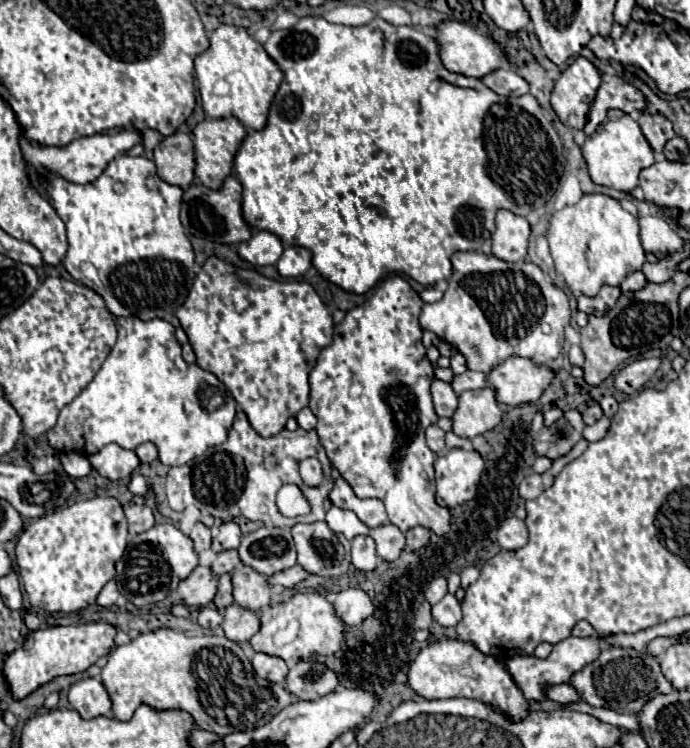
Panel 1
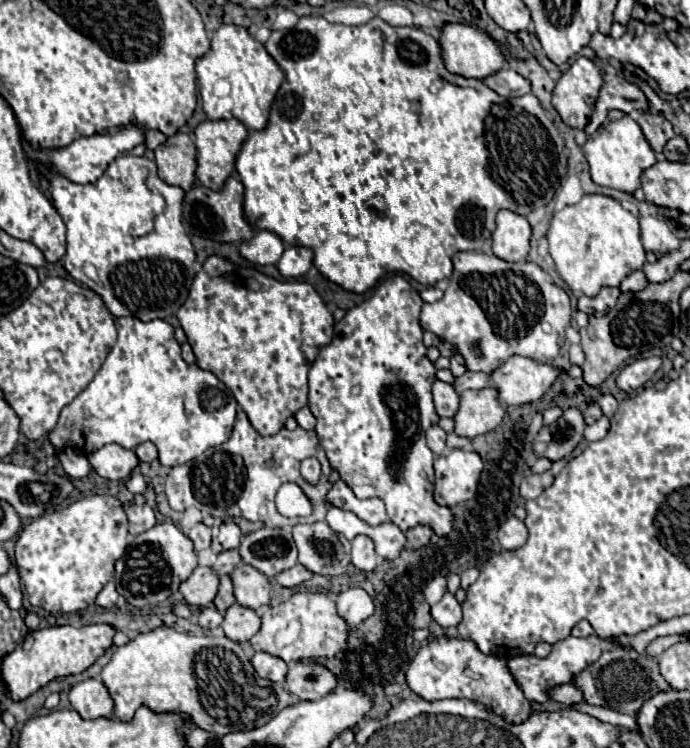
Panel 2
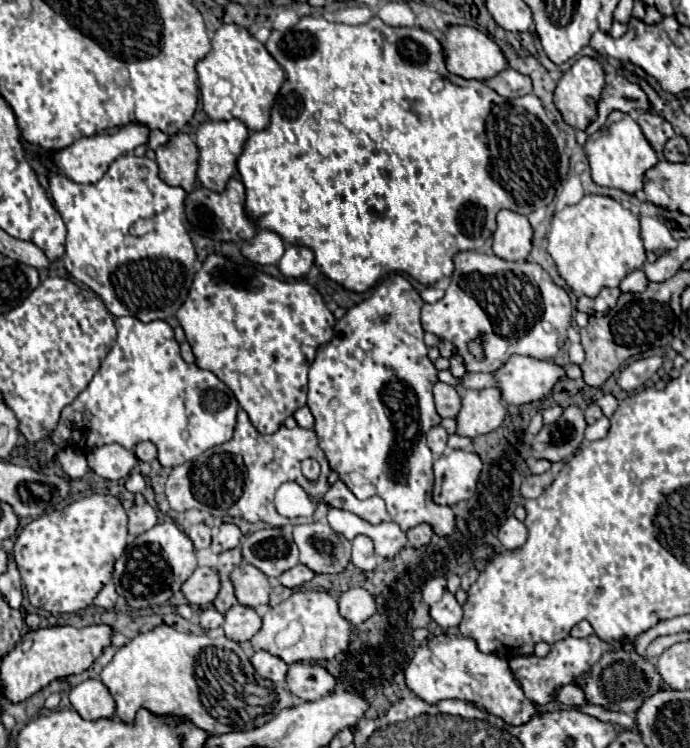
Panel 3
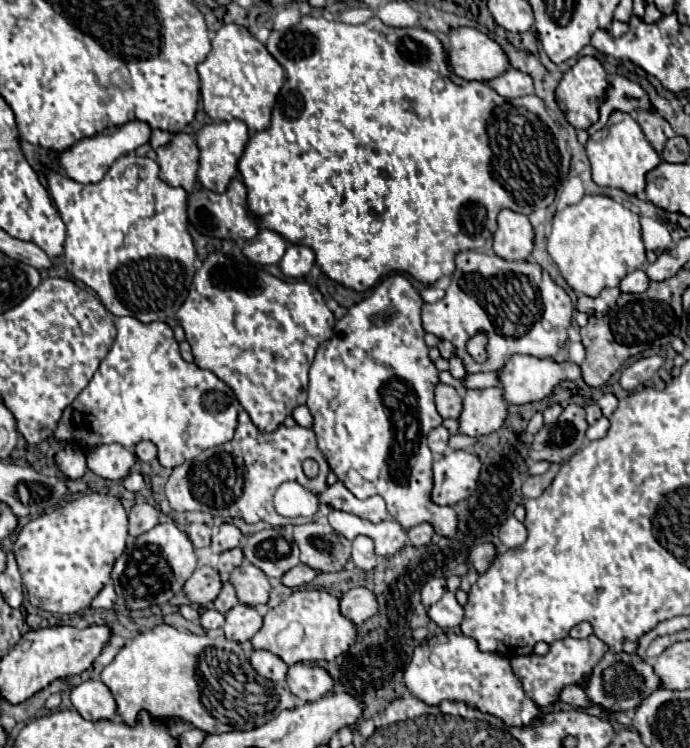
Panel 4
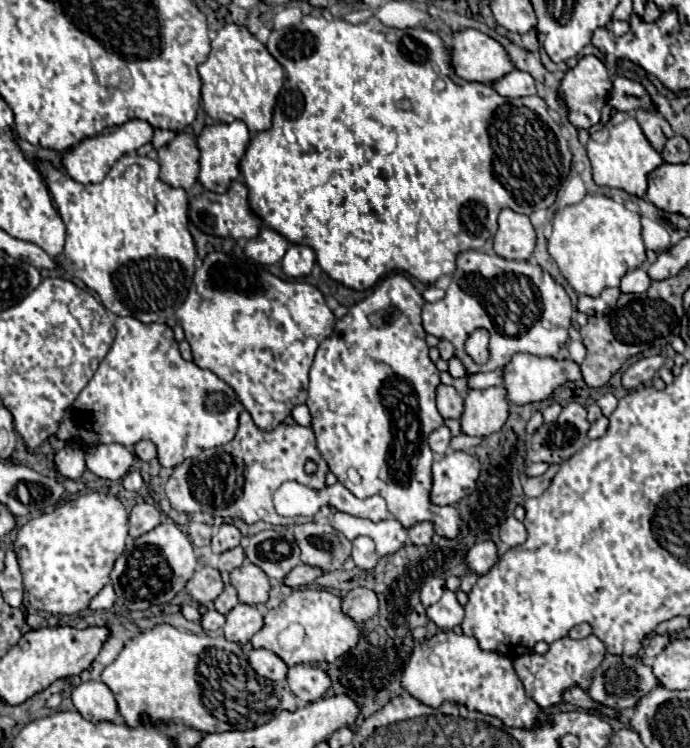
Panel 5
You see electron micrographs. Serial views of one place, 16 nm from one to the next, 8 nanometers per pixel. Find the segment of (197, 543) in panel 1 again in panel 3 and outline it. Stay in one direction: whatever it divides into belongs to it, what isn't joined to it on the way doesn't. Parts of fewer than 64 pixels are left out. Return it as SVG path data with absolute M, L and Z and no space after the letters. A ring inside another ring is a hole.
M194 524L190 528L188 536L194 542L194 548L196 550L202 550L202 548L208 548L210 546L210 528L206 524Z

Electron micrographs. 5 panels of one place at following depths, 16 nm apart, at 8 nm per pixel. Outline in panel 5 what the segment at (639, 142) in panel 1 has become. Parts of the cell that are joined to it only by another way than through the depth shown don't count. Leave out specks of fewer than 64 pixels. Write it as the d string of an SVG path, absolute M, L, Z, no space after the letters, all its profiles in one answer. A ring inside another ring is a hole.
M616 112L602 130L592 134L588 140L586 152L588 152L590 164L592 164L594 182L598 186L620 188L634 196L640 196L646 192L648 174L664 162L660 158L660 154L648 144L640 124L626 112Z

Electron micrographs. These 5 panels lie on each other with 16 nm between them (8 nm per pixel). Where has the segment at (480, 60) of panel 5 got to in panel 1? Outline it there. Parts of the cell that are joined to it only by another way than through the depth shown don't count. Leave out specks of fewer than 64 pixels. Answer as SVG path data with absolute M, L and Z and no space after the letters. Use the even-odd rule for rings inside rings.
M442 20L436 24L436 46L438 46L438 52L440 52L440 58L442 58L442 64L446 66L446 70L450 72L460 72L464 76L474 76L474 78L482 78L486 74L490 74L492 70L500 68L500 50L498 46L482 36L480 32L476 32L472 26L466 26L462 22L456 22L456 20Z

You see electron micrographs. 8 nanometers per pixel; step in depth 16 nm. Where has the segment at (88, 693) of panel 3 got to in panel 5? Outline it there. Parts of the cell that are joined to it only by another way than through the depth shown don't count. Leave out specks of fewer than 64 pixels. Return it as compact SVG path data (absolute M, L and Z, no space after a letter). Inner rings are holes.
M88 680L72 690L72 704L90 722L108 720L114 722L118 716L118 706L114 694L104 682Z

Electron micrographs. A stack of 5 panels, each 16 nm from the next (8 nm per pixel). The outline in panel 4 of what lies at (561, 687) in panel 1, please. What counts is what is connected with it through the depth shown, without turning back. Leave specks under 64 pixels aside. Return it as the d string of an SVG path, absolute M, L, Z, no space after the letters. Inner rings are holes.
M576 684L562 688L560 694L558 694L558 700L564 702L564 704L570 704L570 706L576 706L576 708L590 706L590 700L584 696L584 690L580 686L576 686Z

